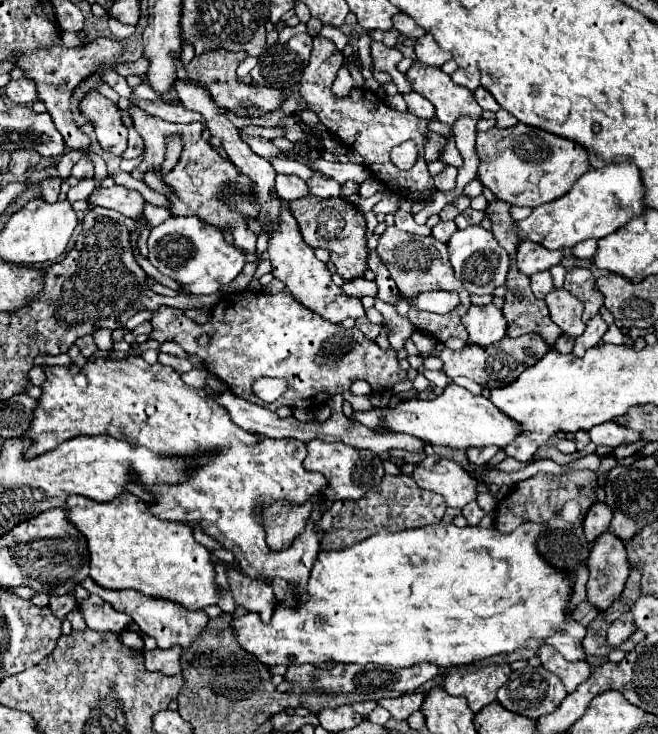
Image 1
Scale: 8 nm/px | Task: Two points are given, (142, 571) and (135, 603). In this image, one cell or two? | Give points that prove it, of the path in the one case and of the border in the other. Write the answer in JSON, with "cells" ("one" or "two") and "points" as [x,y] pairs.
{"cells":"two","points":[[89,577],[101,588],[107,590],[136,590],[151,598],[167,599],[168,601],[179,603],[179,606],[186,607],[188,611],[202,610]]}

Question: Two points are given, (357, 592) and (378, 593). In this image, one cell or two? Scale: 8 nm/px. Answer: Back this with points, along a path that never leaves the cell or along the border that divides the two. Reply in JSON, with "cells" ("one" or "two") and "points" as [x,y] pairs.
{"cells":"one","points":[[368,593]]}

